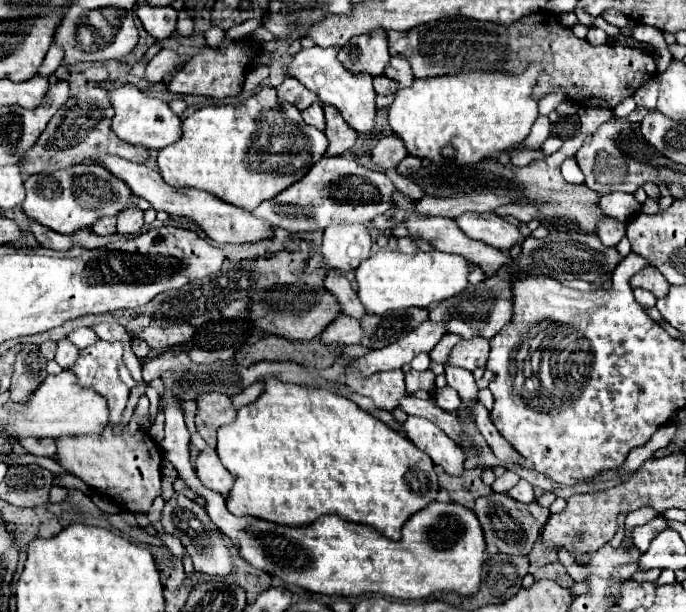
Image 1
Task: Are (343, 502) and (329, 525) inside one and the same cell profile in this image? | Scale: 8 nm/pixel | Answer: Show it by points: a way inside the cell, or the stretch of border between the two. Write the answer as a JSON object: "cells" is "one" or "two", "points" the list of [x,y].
{"cells":"two","points":[[302,527],[309,525],[309,523],[314,523],[322,516],[327,515],[336,515],[344,520],[348,520],[348,522],[363,524]]}

